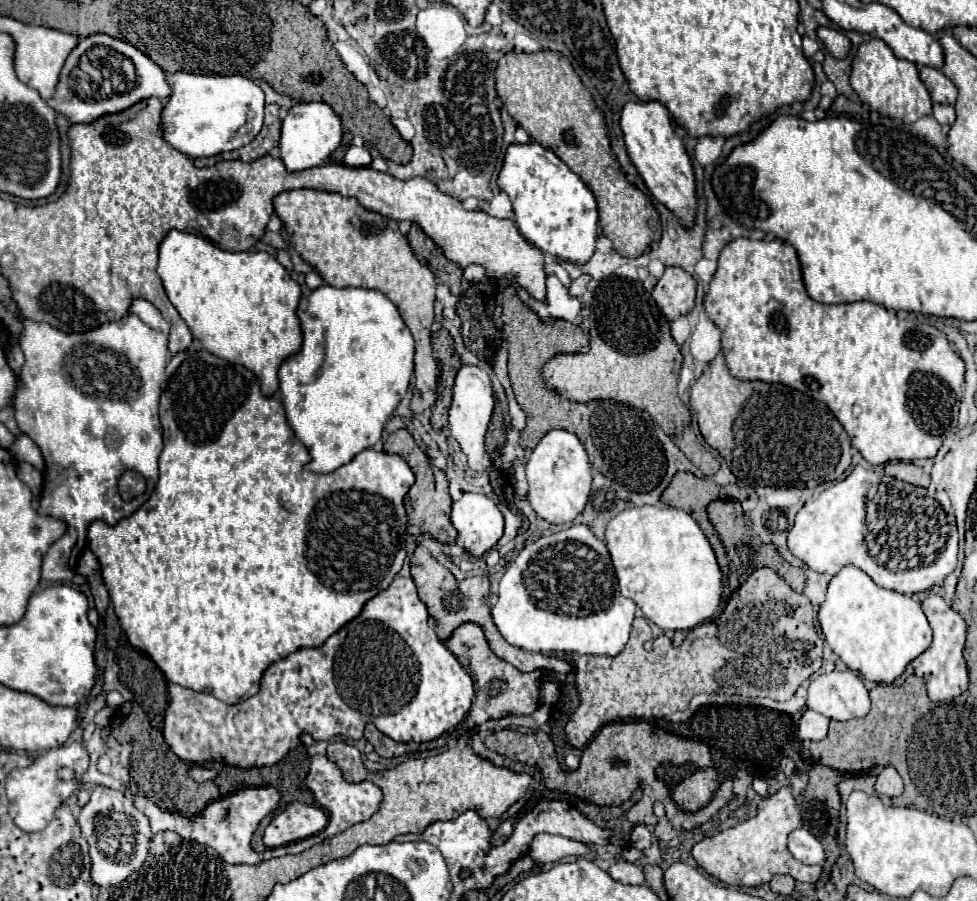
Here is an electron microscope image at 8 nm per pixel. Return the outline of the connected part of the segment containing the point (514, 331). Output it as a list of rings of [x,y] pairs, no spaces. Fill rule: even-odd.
[[[506,287],[502,291],[502,321],[502,333],[508,347],[508,375],[516,401],[526,413],[526,427],[520,435],[522,449],[534,449],[538,441],[552,429],[572,431],[582,441],[592,467],[598,473],[610,475],[610,479],[624,485],[632,495],[636,507],[660,507],[660,495],[676,471],[692,471],[698,477],[704,477],[702,471],[686,459],[686,455],[670,441],[668,435],[664,435],[664,431],[654,421],[644,420],[648,417],[644,417],[642,411],[616,401],[592,401],[588,405],[572,403],[544,385],[544,379],[540,375],[546,361],[560,353],[586,353],[590,349],[588,337],[578,327],[564,319],[558,319],[554,323],[542,321],[518,299],[514,287]],[[598,455],[602,455],[602,465],[598,463]]]

